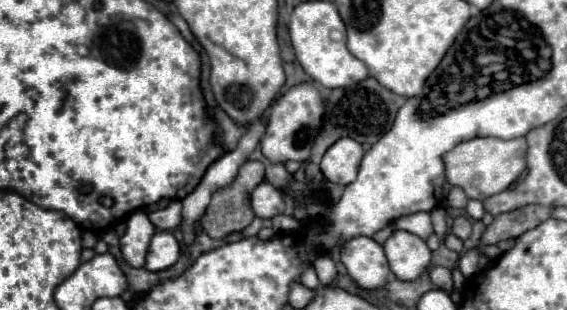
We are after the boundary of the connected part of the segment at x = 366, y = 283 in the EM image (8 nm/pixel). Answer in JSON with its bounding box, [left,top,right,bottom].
[341,236,389,290]

